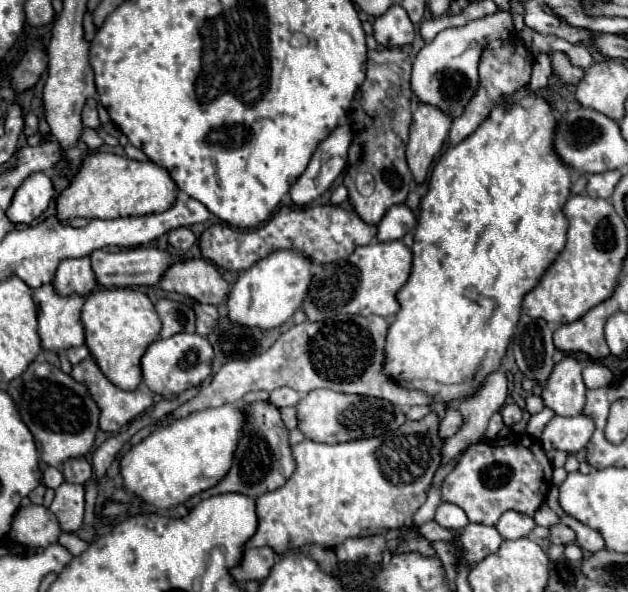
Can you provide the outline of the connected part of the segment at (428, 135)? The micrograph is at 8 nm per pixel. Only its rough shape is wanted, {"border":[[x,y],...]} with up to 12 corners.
{"border":[[417,103],[407,163],[423,183],[439,155],[451,119]]}

